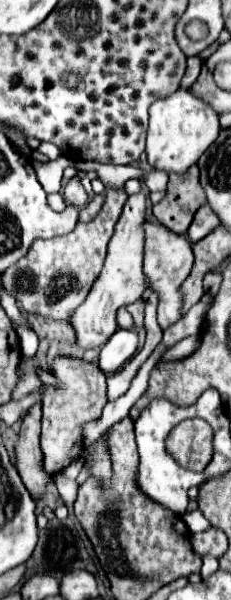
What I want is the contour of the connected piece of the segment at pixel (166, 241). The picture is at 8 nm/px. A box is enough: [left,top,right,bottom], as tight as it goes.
[144,221,194,329]

